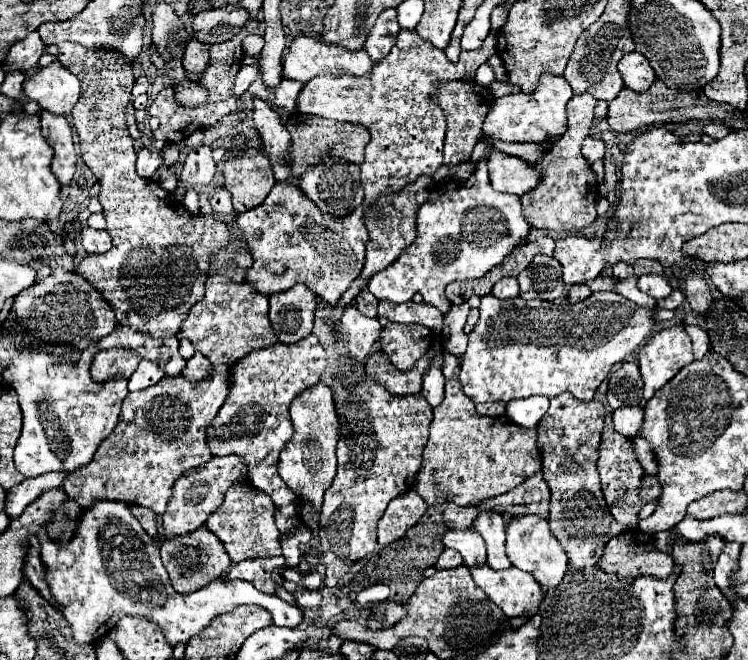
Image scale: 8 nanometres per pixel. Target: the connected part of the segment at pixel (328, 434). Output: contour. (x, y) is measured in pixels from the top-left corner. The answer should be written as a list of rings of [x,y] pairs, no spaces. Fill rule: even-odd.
[[[317,382],[313,388],[307,388],[299,398],[291,402],[291,420],[293,420],[293,436],[287,440],[281,458],[279,458],[279,476],[285,484],[309,500],[313,508],[321,508],[323,494],[331,486],[337,470],[335,444],[337,444],[337,420],[335,420],[335,404],[331,396],[331,388],[323,382]]]

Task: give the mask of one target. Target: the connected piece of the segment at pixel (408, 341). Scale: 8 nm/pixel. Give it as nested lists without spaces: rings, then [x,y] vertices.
[[[389,322],[381,334],[379,334],[379,344],[381,344],[381,350],[389,356],[391,364],[397,368],[397,370],[411,370],[415,366],[415,362],[423,356],[423,352],[427,352],[427,348],[431,346],[431,330],[421,326],[421,324],[397,324],[397,322]]]

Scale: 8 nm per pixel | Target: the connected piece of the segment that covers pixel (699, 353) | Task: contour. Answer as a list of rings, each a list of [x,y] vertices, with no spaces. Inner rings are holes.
[[[685,326],[685,328],[687,328],[687,334],[693,340],[693,354],[695,354],[695,358],[701,360],[709,352],[709,336],[699,326]]]

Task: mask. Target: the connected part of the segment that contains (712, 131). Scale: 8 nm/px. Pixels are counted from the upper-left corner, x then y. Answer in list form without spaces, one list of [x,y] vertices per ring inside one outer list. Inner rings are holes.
[[[707,124],[705,126],[705,134],[707,136],[711,136],[711,138],[725,138],[727,134],[731,132],[731,128],[727,128],[727,126],[723,126],[723,124]]]

